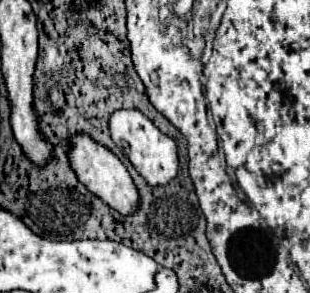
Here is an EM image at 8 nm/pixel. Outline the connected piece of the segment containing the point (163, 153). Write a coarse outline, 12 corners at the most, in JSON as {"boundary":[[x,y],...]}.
{"boundary":[[115,111],[111,139],[151,185],[179,173],[177,145],[141,111]]}

